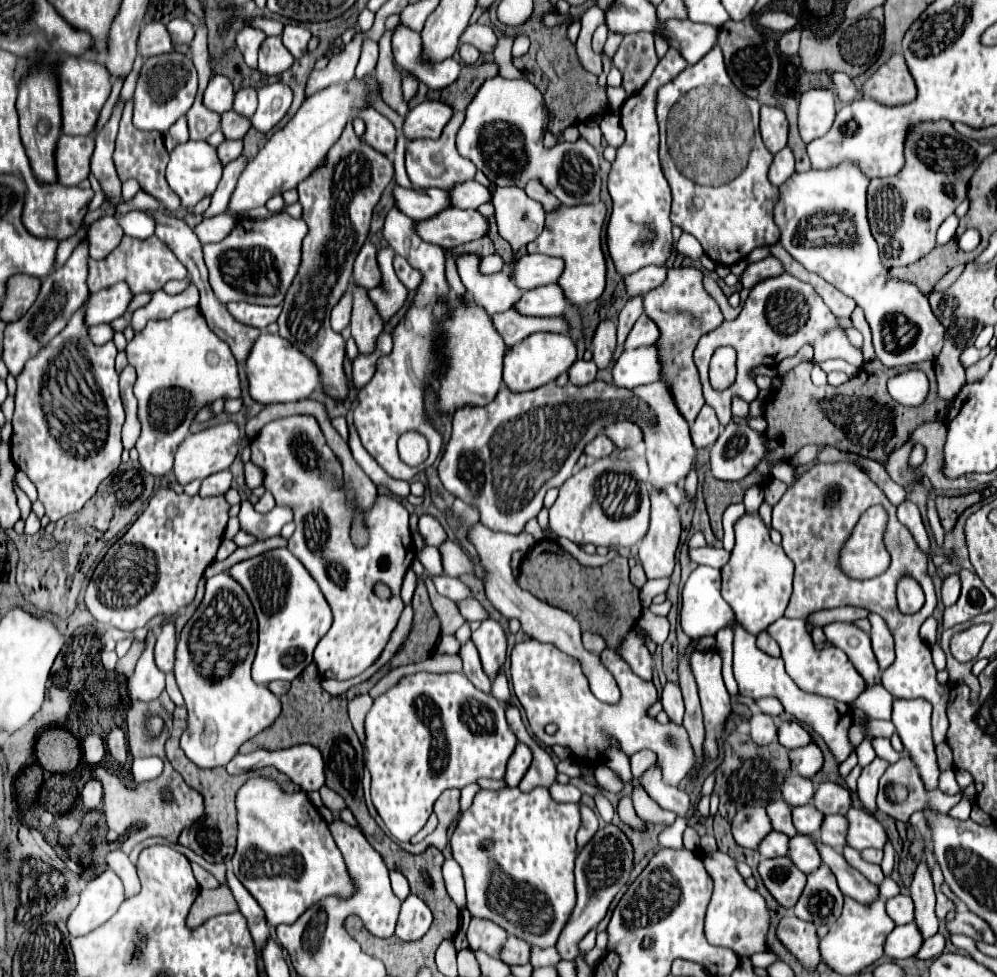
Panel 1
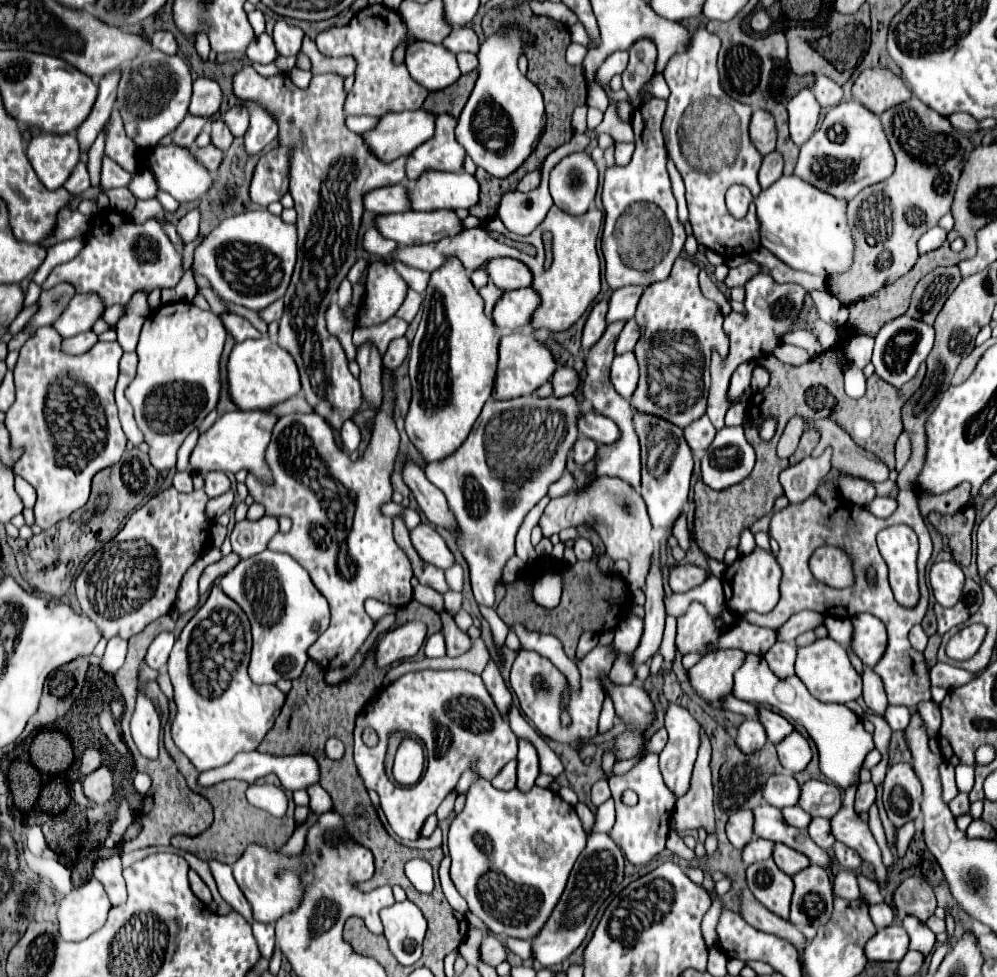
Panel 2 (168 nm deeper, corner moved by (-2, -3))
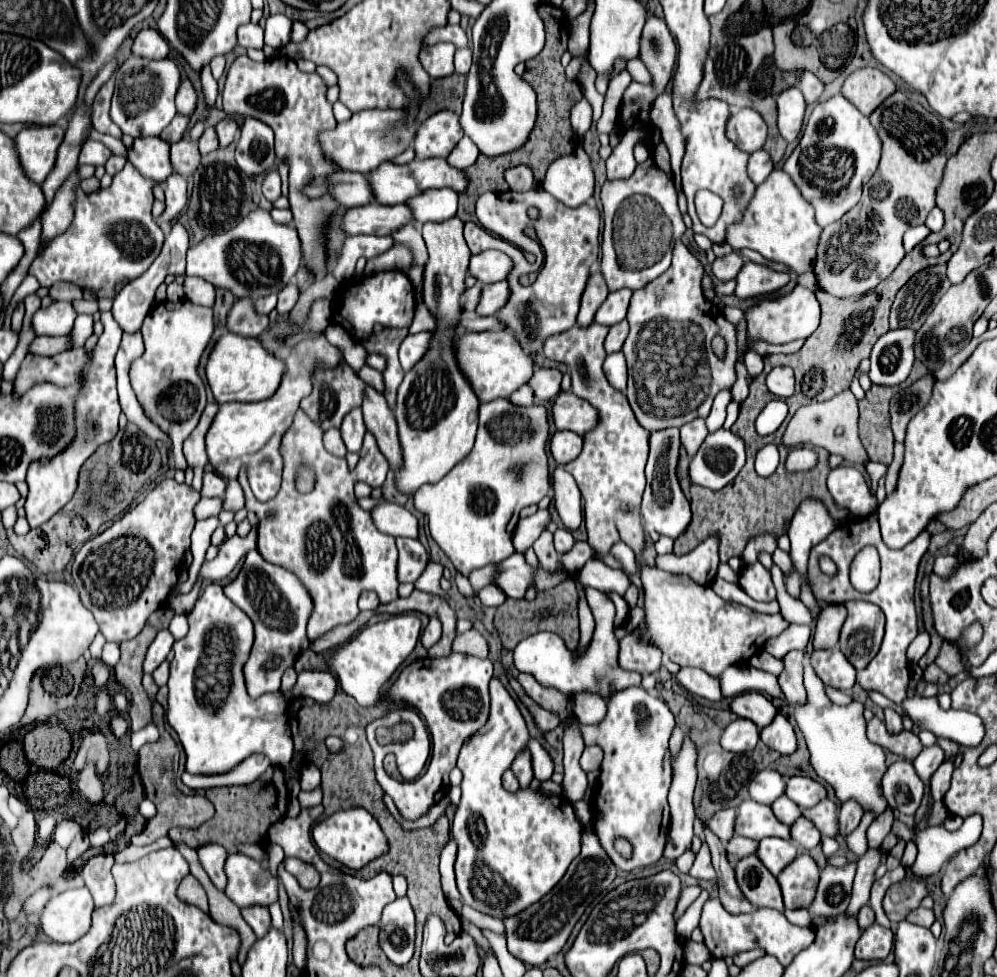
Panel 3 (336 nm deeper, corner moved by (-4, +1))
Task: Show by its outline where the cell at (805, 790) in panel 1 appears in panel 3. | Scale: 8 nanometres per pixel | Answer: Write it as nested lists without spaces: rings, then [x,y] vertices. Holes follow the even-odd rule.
[[[762,770],[758,772],[750,786],[748,786],[748,794],[754,802],[760,802],[760,804],[770,804],[774,802],[776,798],[784,796],[784,790],[786,790],[786,784],[784,784],[784,778],[776,772],[776,770]]]

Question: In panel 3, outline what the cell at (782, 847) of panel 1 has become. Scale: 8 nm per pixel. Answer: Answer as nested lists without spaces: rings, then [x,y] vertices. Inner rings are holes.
[[[732,836],[730,842],[726,844],[726,858],[728,862],[738,862],[738,858],[744,858],[746,854],[754,854],[756,852],[758,842],[742,838],[742,836]]]

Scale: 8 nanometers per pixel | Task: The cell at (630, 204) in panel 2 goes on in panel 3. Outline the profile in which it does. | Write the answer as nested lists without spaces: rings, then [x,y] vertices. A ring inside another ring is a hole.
[[[656,146],[652,150],[652,160],[638,164],[630,180],[608,180],[602,186],[600,200],[604,218],[600,270],[608,290],[640,290],[670,268],[674,240],[678,240],[686,230],[676,204],[676,190],[666,146]]]

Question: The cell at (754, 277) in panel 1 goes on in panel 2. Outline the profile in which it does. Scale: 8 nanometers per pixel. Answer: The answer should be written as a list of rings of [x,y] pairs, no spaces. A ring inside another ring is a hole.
[[[744,262],[738,268],[730,268],[728,278],[724,280],[724,284],[728,288],[736,288],[736,286],[744,286],[752,276],[756,276],[758,272],[762,272],[762,268],[756,262]]]

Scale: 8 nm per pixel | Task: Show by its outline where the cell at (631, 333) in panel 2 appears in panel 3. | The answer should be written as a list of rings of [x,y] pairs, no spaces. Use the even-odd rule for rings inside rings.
[[[622,320],[622,322],[618,322],[618,324],[614,324],[610,328],[610,332],[608,332],[606,340],[604,340],[604,350],[608,354],[618,352],[622,348],[622,342],[624,340],[626,340],[626,320]]]

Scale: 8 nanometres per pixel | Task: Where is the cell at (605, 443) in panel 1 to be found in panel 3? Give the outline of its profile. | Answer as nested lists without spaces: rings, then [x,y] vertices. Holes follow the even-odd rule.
[[[554,432],[550,436],[550,454],[558,464],[566,464],[574,460],[582,452],[582,436],[572,432]]]

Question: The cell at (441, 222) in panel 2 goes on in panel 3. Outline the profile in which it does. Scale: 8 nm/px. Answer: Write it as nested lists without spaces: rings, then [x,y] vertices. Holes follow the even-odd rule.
[[[370,202],[368,206],[356,206],[344,212],[340,220],[340,230],[346,236],[356,234],[374,234],[388,236],[410,220],[410,210],[402,204],[398,206],[378,206]]]

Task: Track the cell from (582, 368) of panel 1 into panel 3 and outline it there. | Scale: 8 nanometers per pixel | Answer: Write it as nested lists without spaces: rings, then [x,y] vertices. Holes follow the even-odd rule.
[[[538,368],[528,380],[528,386],[532,388],[536,400],[552,400],[560,392],[560,380],[562,380],[562,374],[558,370]]]

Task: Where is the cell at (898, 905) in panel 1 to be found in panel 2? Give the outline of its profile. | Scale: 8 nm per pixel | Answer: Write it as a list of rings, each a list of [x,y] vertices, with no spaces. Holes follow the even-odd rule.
[[[886,902],[882,904],[874,904],[870,906],[872,910],[872,922],[876,922],[878,928],[886,928],[886,926],[892,926],[894,920],[896,920],[896,914],[894,914],[894,908]]]

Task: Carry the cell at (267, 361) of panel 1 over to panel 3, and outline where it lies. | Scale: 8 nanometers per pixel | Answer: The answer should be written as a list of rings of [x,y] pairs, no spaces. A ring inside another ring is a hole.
[[[228,332],[216,340],[208,354],[206,380],[218,404],[266,400],[282,380],[282,360],[262,350],[256,338],[242,338],[240,334]]]

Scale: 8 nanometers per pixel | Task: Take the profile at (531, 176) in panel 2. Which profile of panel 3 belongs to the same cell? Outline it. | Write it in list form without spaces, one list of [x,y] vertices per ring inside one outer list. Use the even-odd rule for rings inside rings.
[[[514,166],[504,172],[504,178],[514,192],[526,192],[534,188],[534,176],[528,166]]]

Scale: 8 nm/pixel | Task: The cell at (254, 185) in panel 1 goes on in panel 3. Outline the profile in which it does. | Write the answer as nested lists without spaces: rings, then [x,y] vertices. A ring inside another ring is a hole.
[[[278,172],[266,174],[264,184],[262,184],[262,192],[264,192],[264,198],[268,202],[274,202],[280,196],[280,178],[278,178]]]

